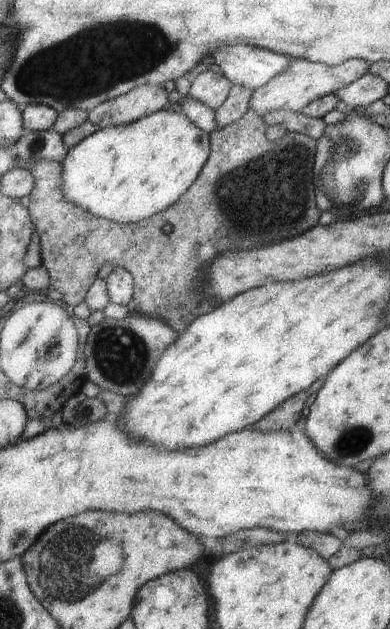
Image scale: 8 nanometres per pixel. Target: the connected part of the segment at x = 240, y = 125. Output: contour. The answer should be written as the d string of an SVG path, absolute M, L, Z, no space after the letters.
M248 108L235 123L209 132L210 153L191 187L185 189L167 209L136 223L116 223L83 211L73 201L63 198L60 163L29 161L25 170L31 173L35 185L24 205L39 236L40 265L48 271L49 289L61 293L61 301L74 308L83 301L91 283L97 278L98 270L104 263L109 263L109 267L113 265L111 269L125 269L131 275L135 310L160 319L177 335L183 333L195 317L216 309L221 301L213 297L197 297L197 287L201 285L201 281L197 283L197 277L203 265L211 263L215 255L227 249L247 251L261 243L269 245L281 239L297 237L314 227L321 215L315 207L313 195L301 195L303 189L314 190L312 164L316 141L296 132L286 132L283 137L270 141L266 137L266 127L261 116Z

